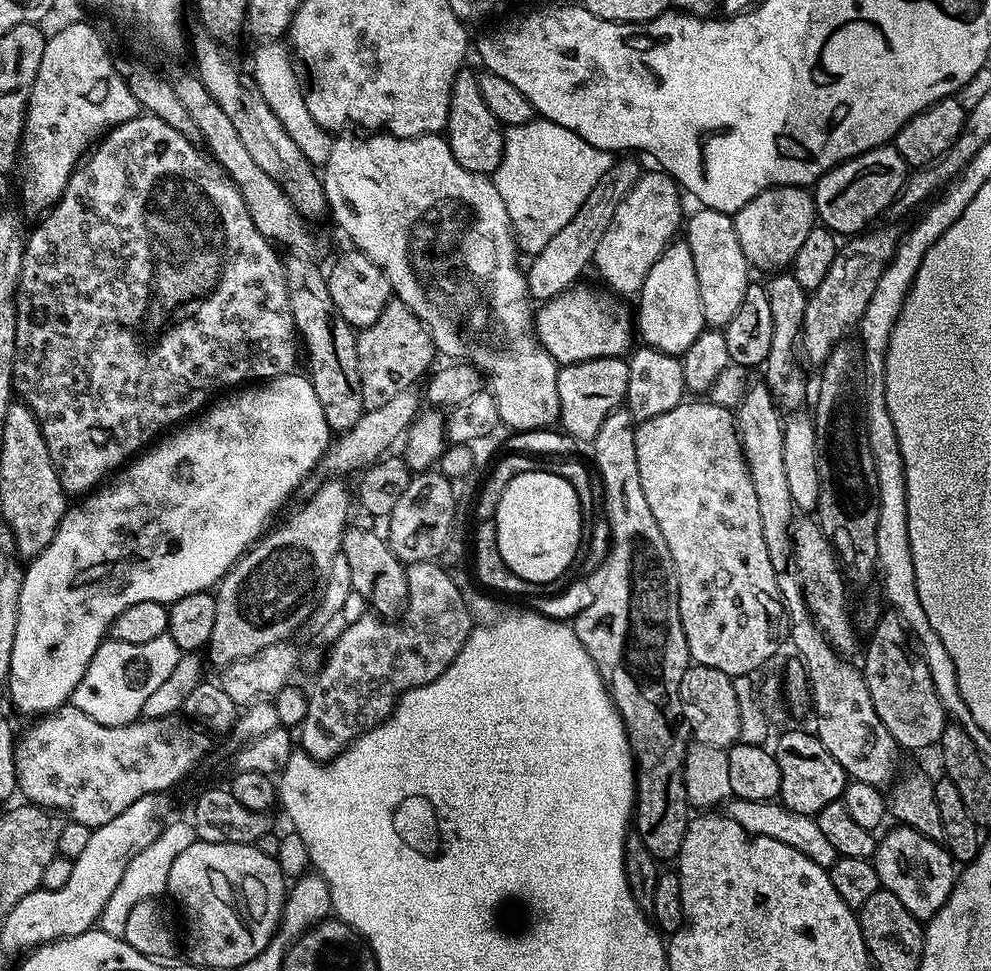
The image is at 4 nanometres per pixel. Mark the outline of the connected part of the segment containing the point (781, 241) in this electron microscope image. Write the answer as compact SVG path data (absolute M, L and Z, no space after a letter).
M807 187L766 190L739 208L734 219L742 254L746 254L753 269L761 268L765 274L791 265L794 254L798 254L798 246L802 246L806 234L810 234L818 220L813 193Z

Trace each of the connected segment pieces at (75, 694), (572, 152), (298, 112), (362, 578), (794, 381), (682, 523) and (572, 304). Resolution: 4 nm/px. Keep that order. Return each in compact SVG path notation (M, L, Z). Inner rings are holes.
M167 634L154 638L154 642L118 642L106 638L99 644L94 658L90 658L90 666L86 674L80 677L77 688L72 689L71 707L82 710L82 714L90 714L90 718L94 718L94 722L99 724L106 726L130 724L140 716L144 697L154 694L154 690L158 690L158 686L162 686L162 682L170 678L174 666L178 666L181 655L180 648Z
M533 118L526 124L509 127L504 133L504 153L502 162L496 167L494 183L498 194L502 194L519 251L535 254L543 250L555 238L558 230L562 230L562 226L566 226L566 222L578 214L586 198L590 198L590 190L598 186L598 178L602 178L613 163L613 153L590 146L590 142L574 134L574 130L566 130L566 126L558 126L549 120Z
M264 42L259 45L260 49L252 60L252 72L256 75L254 88L266 100L266 105L277 115L286 133L294 138L295 145L302 150L309 162L313 166L322 166L330 158L333 133L320 126L314 120L314 114L310 114L306 106L306 92L302 87L301 77L300 80L296 77L297 65L294 63L293 53L287 43L280 43L282 42Z
M354 527L344 530L341 553L350 565L352 590L365 599L367 607L381 618L396 618L403 613L408 602L408 575L405 565L388 547L388 541L379 531L366 533Z
M790 272L775 273L765 281L764 285L770 300L770 314L773 315L773 337L770 338L770 351L762 368L765 370L763 379L781 409L800 410L803 409L800 407L808 396L808 384L803 380L802 370L797 363L800 363L798 345L800 332L804 326L808 293Z
M692 398L674 406L674 410L666 410L666 414L658 414L658 418L639 421L636 425L636 457L638 478L642 478L642 494L646 494L650 514L654 514L654 522L658 522L658 530L662 530L662 538L666 538L666 546L670 546L670 554L674 558L674 566L678 574L678 610L682 618L682 630L686 634L686 646L691 663L714 667L715 670L722 670L723 674L733 678L748 676L751 672L758 671L779 650L780 639L785 639L786 615L784 600L779 592L778 578L774 566L771 565L770 554L767 553L762 517L759 514L758 495L755 494L747 458L740 444L737 417L733 409L716 405L708 398Z
M573 286L562 295L543 301L535 309L536 339L560 366L594 358L623 357L633 347L632 336L634 340L634 320L631 315L628 317L628 308L624 305L627 303L603 291L591 292L580 287Z

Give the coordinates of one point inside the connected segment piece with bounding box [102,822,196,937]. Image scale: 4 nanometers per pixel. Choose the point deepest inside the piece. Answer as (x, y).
(147, 877)

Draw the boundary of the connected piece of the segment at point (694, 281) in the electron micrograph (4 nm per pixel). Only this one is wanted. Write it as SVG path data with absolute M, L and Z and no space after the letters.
M675 240L668 245L643 280L636 302L636 330L639 339L641 336L641 341L649 348L682 357L707 327L694 258L686 240Z

